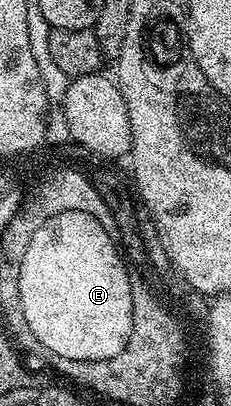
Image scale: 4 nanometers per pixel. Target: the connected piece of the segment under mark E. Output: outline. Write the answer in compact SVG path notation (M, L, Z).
M62 212L61 215L47 220L46 224L34 233L34 238L21 260L21 308L26 316L30 335L38 336L39 342L46 345L51 352L58 352L58 356L66 356L66 360L106 360L110 356L118 356L118 352L122 352L122 348L128 342L128 337L132 331L132 287L134 285L130 276L128 279L128 270L124 267L125 259L122 254L122 259L120 259L119 253L121 254L121 251L118 249L113 235L108 234L106 228L98 220L94 220L93 216L86 215L85 212Z

